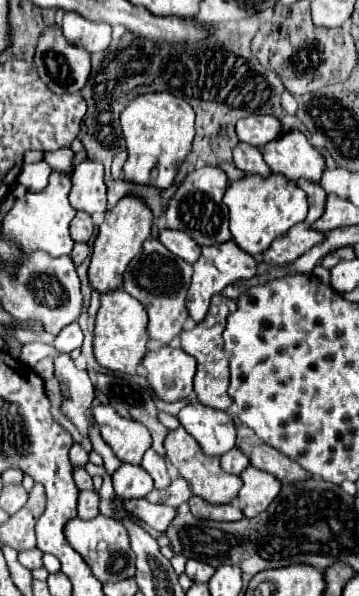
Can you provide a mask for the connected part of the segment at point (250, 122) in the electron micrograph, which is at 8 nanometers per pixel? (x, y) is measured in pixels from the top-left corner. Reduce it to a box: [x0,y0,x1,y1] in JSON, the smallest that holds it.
[236,115,282,147]

